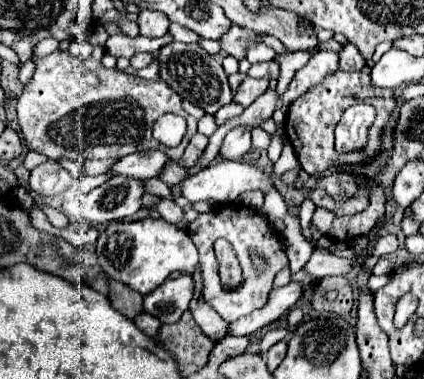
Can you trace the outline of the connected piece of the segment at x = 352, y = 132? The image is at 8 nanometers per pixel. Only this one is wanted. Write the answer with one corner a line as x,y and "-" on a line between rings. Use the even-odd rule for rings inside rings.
355,104
347,108
335,127
335,149
338,152
350,152
362,148
374,116
375,109
368,104

